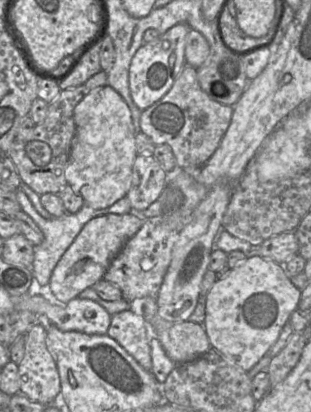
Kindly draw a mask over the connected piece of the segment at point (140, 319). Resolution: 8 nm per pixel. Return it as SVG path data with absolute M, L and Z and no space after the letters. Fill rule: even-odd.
M130 309L112 315L107 335L115 339L146 371L151 372L151 330L143 316Z

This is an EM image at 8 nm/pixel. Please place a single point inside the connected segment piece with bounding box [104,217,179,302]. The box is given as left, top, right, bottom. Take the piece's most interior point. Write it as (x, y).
(138, 270)

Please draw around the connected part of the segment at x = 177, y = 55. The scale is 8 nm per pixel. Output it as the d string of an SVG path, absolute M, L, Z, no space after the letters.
M179 23L162 34L155 42L144 43L132 58L129 69L131 97L140 110L145 110L165 96L186 64L186 37L190 27Z

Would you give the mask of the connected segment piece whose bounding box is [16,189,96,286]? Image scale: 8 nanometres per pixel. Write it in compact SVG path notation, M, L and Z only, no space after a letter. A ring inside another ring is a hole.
M20 189L16 190L16 198L19 202L22 211L24 211L41 229L44 235L43 241L34 246L34 261L32 263L32 272L34 278L38 280L41 286L49 285L51 274L57 265L58 261L72 244L76 236L82 230L84 225L96 216L94 208L84 204L76 213L65 213L60 217L54 217L52 219L43 218L38 211L34 208L28 196Z

